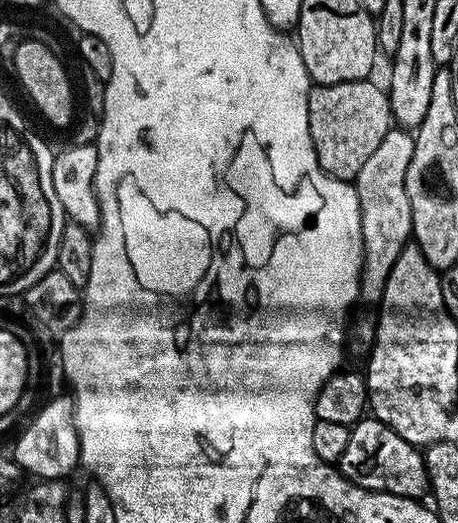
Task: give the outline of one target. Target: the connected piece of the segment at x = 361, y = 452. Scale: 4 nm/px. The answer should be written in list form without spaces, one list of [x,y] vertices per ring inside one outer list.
[[[371,417],[352,424],[350,442],[346,453],[342,453],[338,470],[354,485],[367,491],[389,491],[391,495],[418,500],[423,500],[430,491],[421,448],[410,445],[410,441],[402,441],[394,429]]]

